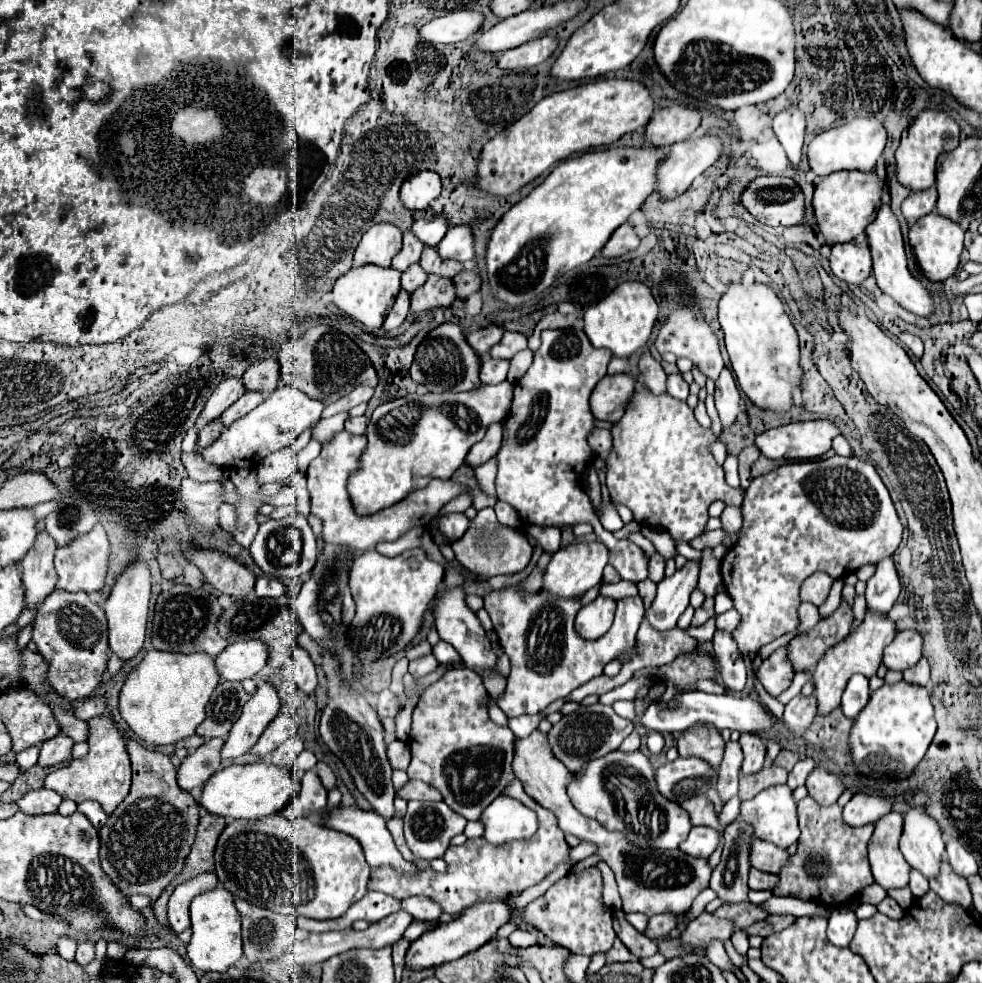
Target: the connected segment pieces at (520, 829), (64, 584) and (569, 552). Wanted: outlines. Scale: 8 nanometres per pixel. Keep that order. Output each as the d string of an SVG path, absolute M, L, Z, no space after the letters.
M498 796L480 816L480 822L484 824L484 838L490 840L490 844L510 844L516 840L528 840L538 830L538 818L536 814L526 808L522 802Z
M96 524L88 534L82 534L78 538L74 538L68 546L62 546L56 550L54 556L54 566L58 572L58 584L56 588L68 590L68 592L96 592L104 586L104 578L106 578L106 566L108 566L108 536L106 530Z
M594 540L594 542L582 542L582 544L568 544L562 546L550 560L548 570L544 574L544 590L548 590L554 596L572 598L584 594L588 588L596 586L602 580L602 570L608 564L608 548Z

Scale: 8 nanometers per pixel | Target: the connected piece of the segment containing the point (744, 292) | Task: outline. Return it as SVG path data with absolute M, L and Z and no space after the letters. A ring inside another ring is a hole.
M754 282L752 286L730 284L726 294L720 298L718 318L726 336L726 350L730 354L732 368L746 396L764 410L786 412L792 406L792 388L800 386L802 382L802 370L798 364L798 334L790 322L790 316L784 310L782 300L776 296L776 290L768 284L758 284L758 282Z

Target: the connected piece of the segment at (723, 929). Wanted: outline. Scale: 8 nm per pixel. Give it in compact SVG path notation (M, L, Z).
M702 912L696 920L692 920L688 924L688 928L682 932L682 942L684 944L690 944L690 946L696 946L696 948L706 948L706 944L710 940L728 940L732 936L732 920L726 920L726 918L718 918L710 912Z

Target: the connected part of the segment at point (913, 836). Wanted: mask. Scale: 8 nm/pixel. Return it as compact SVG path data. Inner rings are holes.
M912 806L904 814L900 852L904 854L906 862L920 870L926 878L938 876L940 858L944 854L942 830L922 806Z

